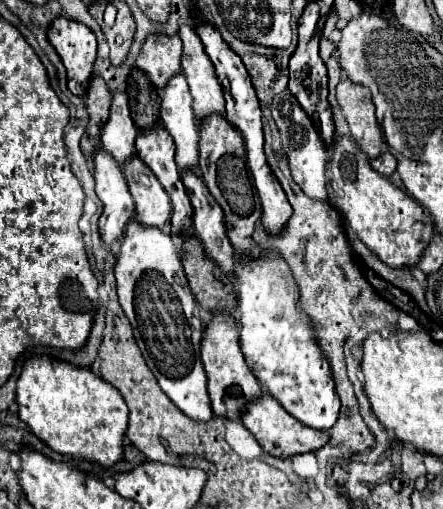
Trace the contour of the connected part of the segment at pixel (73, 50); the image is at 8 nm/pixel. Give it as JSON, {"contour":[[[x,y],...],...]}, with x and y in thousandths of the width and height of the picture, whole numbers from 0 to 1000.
{"contour":[[[133,31],[111,51],[111,83],[120,86],[124,102],[133,102],[151,134],[156,177],[174,189],[192,189],[219,110],[214,67],[187,43]]]}

